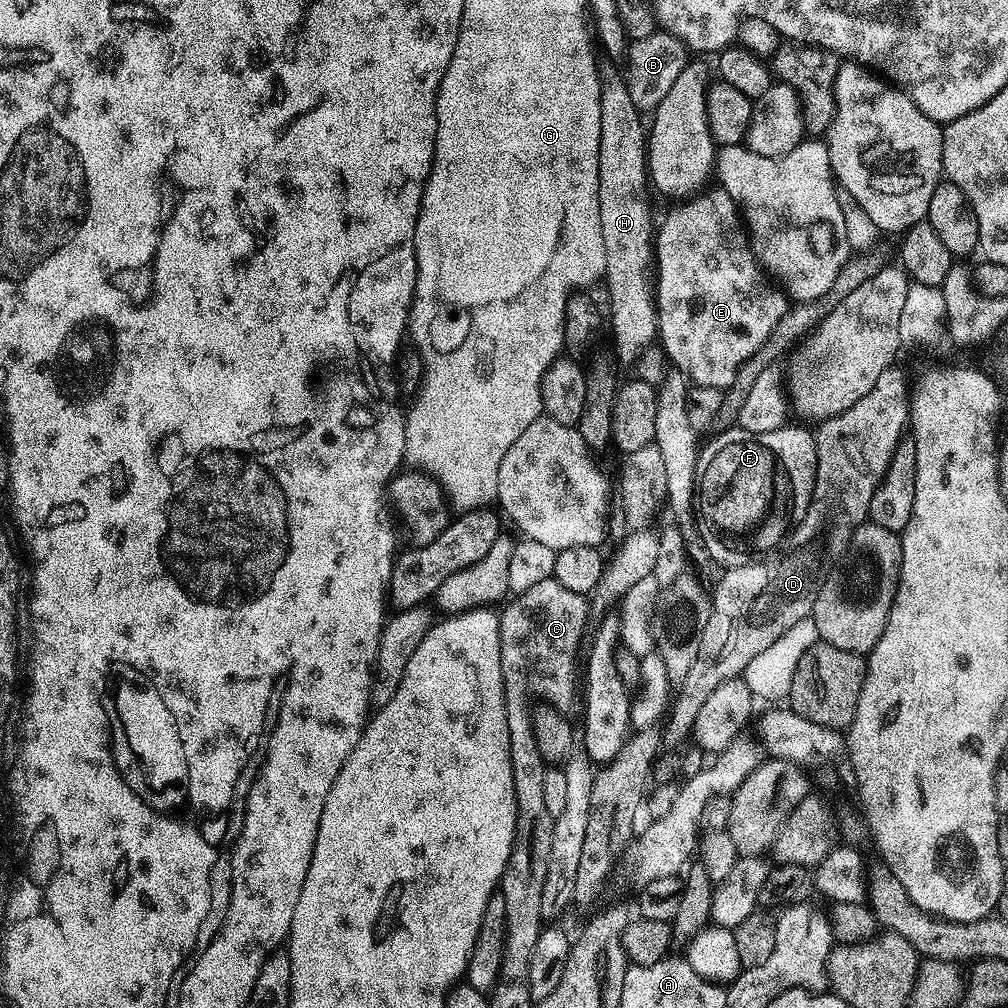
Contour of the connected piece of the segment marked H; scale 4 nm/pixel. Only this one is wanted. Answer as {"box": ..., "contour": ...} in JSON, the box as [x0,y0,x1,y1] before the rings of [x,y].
{"box":[598,58,658,365],"contour":[[[611,58],[598,64],[600,70],[600,101],[602,102],[602,138],[598,146],[598,214],[602,218],[602,243],[606,246],[606,270],[603,279],[608,280],[608,308],[612,311],[612,340],[616,343],[614,356],[621,365],[635,365],[644,348],[658,336],[656,322],[656,297],[654,280],[650,273],[654,268],[654,224],[652,208],[648,205],[650,177],[648,175],[648,142],[646,124],[642,114],[630,98],[630,90],[621,65]]]}

